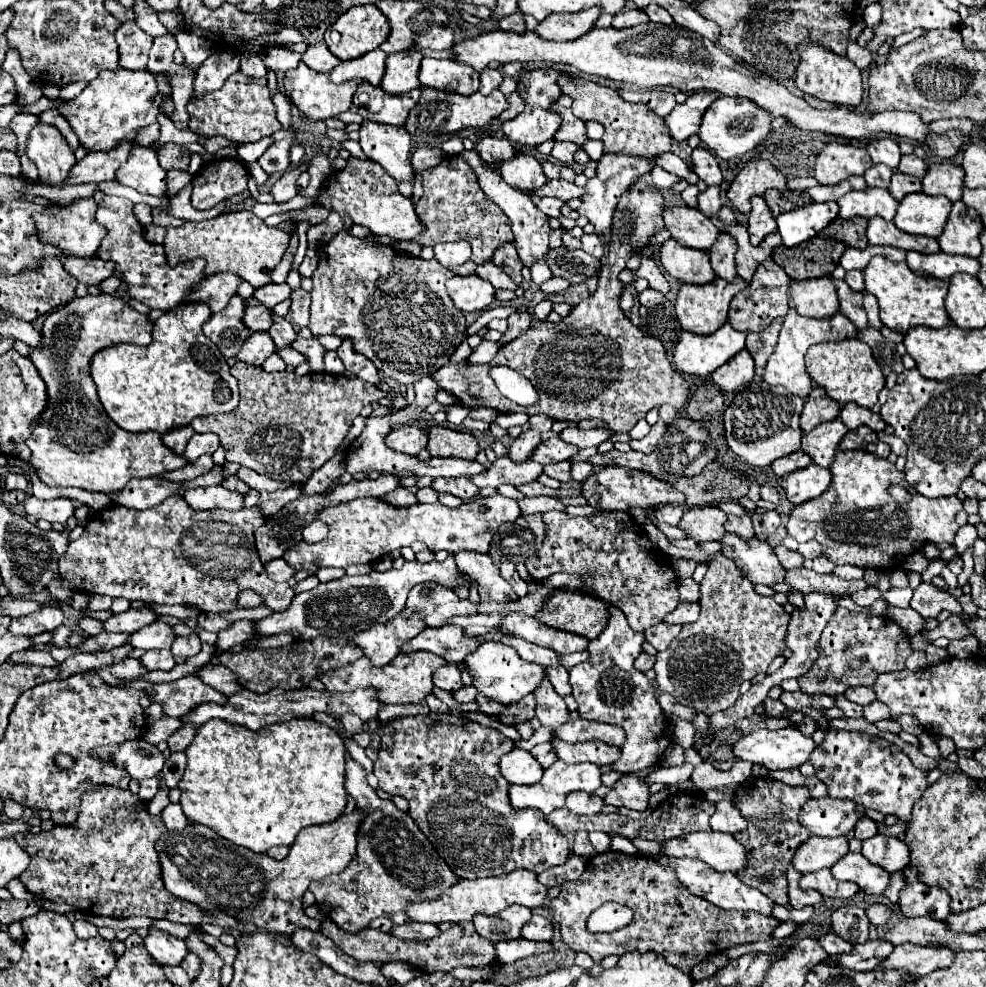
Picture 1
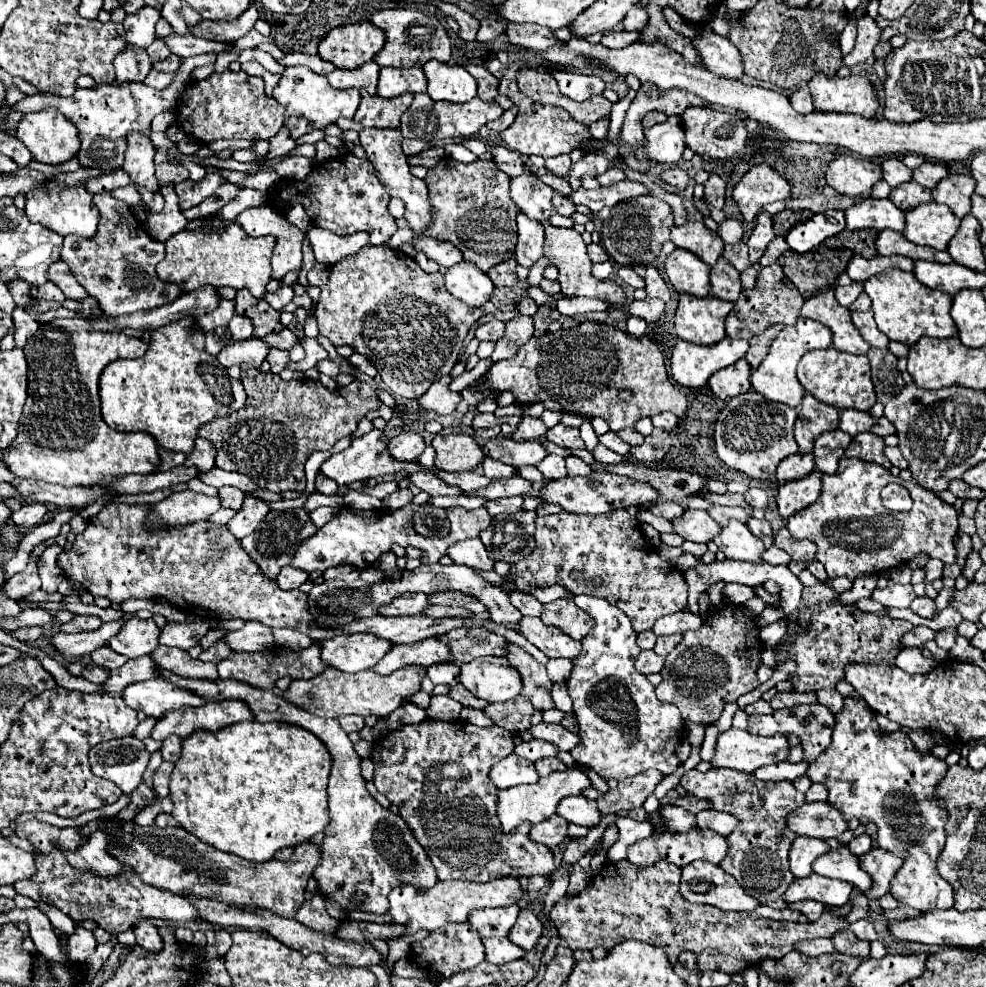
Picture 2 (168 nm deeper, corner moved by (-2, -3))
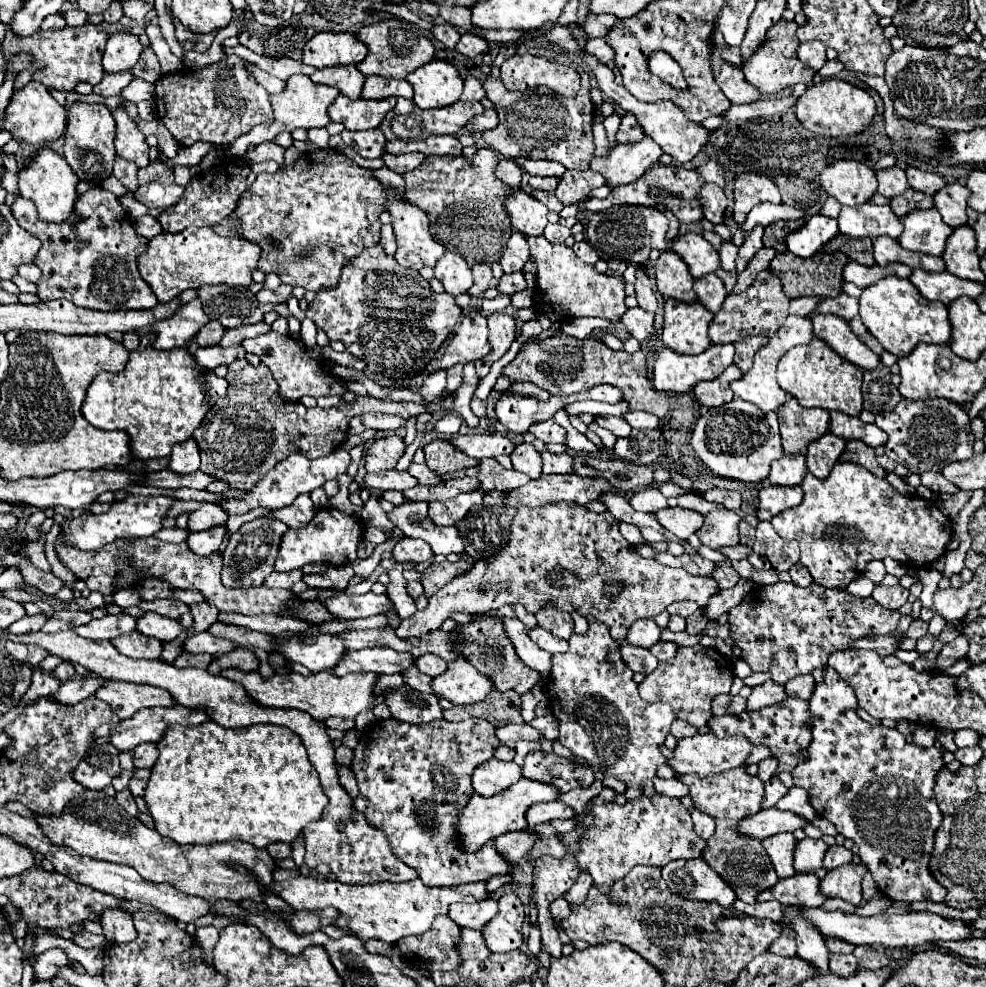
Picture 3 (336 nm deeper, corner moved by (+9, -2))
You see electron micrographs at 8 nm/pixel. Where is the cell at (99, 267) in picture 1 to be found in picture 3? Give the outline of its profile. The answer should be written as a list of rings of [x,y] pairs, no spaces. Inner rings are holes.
[[[22,264],[20,266],[20,276],[24,276],[30,282],[38,282],[42,278],[42,272],[36,264]]]

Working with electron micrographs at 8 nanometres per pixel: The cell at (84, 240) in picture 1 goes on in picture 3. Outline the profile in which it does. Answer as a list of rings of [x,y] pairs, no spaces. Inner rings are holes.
[[[44,148],[40,152],[36,152],[36,156],[32,158],[32,162],[20,170],[18,174],[18,190],[20,196],[26,200],[32,200],[38,216],[42,222],[56,222],[56,224],[64,224],[72,212],[74,212],[74,204],[78,200],[78,192],[76,192],[76,184],[78,184],[78,176],[72,172],[72,168],[68,166],[68,162],[58,156],[56,152]]]

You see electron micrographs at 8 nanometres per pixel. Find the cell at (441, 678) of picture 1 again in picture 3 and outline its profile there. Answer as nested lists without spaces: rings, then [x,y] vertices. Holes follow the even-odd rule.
[[[424,654],[424,656],[420,656],[420,658],[416,660],[416,666],[418,666],[420,672],[424,672],[424,674],[428,674],[428,676],[432,676],[432,678],[440,676],[442,672],[446,672],[446,662],[444,662],[442,658],[434,656],[434,654]]]

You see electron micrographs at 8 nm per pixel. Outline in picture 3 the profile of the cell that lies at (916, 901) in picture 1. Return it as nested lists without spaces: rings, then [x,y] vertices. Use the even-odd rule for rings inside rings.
[[[828,666],[824,668],[824,682],[816,684],[814,696],[808,704],[812,710],[812,742],[802,752],[798,766],[792,770],[794,784],[810,792],[810,804],[818,816],[824,816],[840,834],[854,840],[860,860],[868,864],[868,870],[882,894],[894,902],[944,902],[946,890],[928,870],[934,834],[942,822],[942,812],[934,798],[934,786],[936,774],[944,766],[944,748],[908,744],[896,728],[886,728],[882,724],[870,726],[864,722],[856,714],[858,700],[854,690]]]

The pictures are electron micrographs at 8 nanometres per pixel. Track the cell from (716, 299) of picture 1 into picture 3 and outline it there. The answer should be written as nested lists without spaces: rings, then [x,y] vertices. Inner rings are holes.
[[[668,298],[664,304],[662,340],[668,348],[680,354],[700,354],[712,344],[708,336],[712,318],[714,314],[698,302],[686,304]]]

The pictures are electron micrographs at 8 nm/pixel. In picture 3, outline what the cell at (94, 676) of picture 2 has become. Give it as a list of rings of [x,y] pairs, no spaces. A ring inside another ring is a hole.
[[[62,662],[56,670],[54,670],[54,676],[58,678],[58,680],[70,680],[70,678],[74,678],[76,676],[76,670],[74,670],[74,666],[72,664],[68,664],[68,662]]]

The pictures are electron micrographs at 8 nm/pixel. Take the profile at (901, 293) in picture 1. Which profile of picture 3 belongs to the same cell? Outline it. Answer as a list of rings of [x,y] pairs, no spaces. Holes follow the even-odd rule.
[[[888,276],[862,290],[860,296],[860,318],[874,338],[892,354],[906,356],[916,344],[946,344],[950,340],[948,310],[940,302],[930,302],[920,296],[910,280]]]

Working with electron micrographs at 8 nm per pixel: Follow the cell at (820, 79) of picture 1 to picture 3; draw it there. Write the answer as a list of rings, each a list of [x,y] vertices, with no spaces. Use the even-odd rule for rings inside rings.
[[[828,78],[820,84],[810,86],[796,102],[796,118],[798,122],[818,136],[828,138],[848,138],[868,128],[876,114],[874,98],[864,90],[846,80]]]

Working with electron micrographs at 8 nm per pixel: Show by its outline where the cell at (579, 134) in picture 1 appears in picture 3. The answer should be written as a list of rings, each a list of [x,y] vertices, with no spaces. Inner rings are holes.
[[[594,170],[566,172],[560,178],[560,184],[554,194],[562,204],[580,204],[580,200],[586,200],[590,196],[592,188],[598,188],[602,184],[606,184],[604,176]]]

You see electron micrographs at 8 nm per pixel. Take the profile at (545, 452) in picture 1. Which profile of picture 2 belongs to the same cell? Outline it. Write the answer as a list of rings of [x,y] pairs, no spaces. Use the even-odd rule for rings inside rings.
[[[497,437],[487,441],[487,445],[483,445],[483,453],[487,453],[487,457],[493,457],[501,463],[513,465],[513,467],[521,467],[521,465],[537,465],[547,451],[543,449],[543,445],[539,441],[513,441],[507,437]]]

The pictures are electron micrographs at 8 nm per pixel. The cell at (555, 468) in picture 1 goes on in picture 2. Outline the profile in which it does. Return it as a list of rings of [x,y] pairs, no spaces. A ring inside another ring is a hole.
[[[547,455],[543,461],[539,461],[537,469],[543,473],[543,477],[547,481],[561,479],[561,477],[567,475],[567,471],[565,471],[565,459],[557,457],[557,455]]]

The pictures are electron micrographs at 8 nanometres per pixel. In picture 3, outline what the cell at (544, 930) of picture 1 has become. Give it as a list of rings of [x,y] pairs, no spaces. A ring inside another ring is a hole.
[[[514,892],[504,894],[500,900],[500,912],[496,920],[488,922],[488,928],[482,930],[484,940],[492,952],[508,952],[518,950],[522,944],[522,922],[524,922],[524,906]]]

